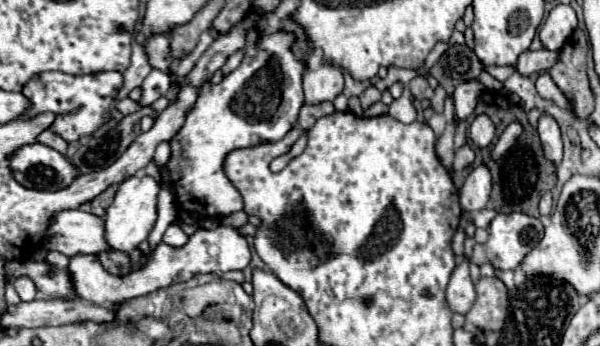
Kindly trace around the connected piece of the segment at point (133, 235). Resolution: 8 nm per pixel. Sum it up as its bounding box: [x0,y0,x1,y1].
[105,176,161,252]

